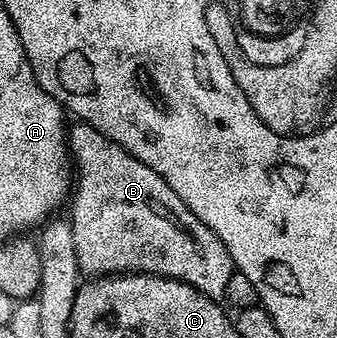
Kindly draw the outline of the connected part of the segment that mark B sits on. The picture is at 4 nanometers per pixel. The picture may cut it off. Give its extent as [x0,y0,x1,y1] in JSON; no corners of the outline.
[65,122,237,301]

